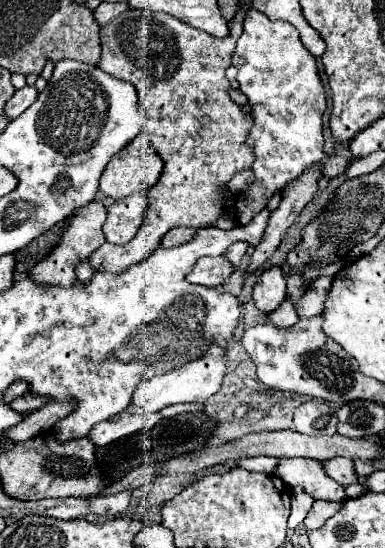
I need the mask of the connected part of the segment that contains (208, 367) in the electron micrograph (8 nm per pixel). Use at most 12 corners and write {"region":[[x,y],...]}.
{"region":[[228,349],[142,381],[132,403],[150,413],[220,391]]}

